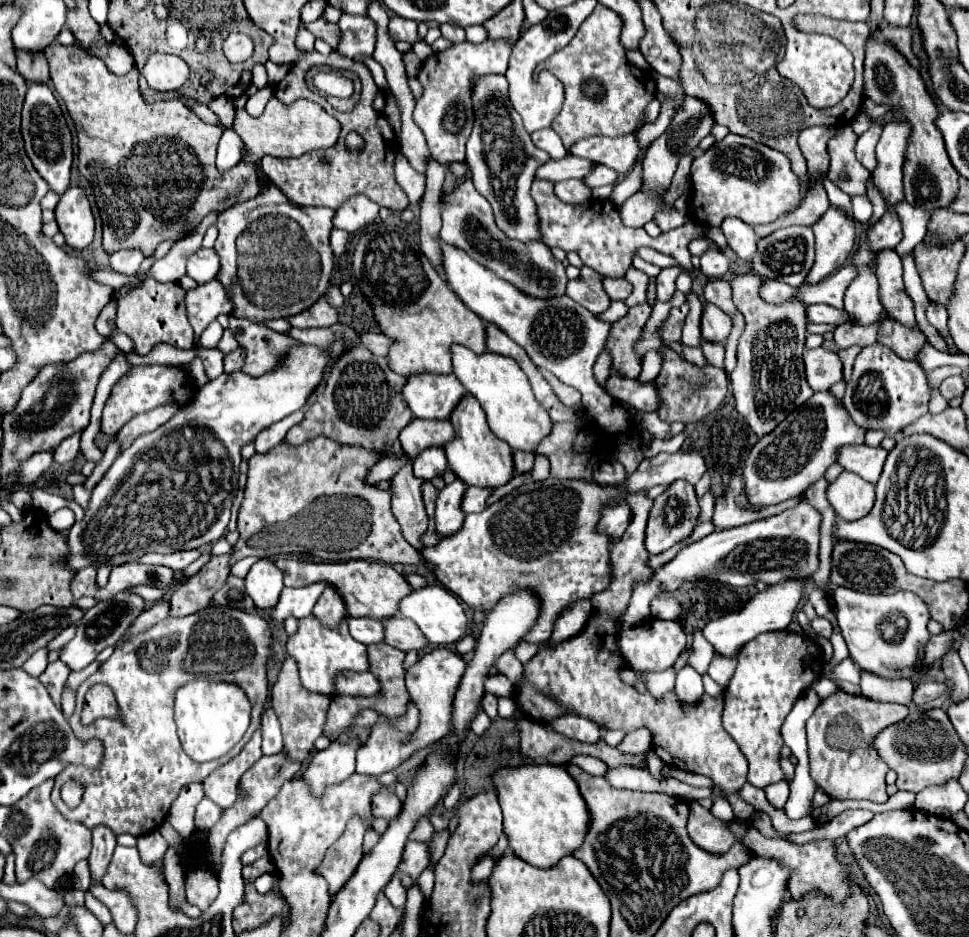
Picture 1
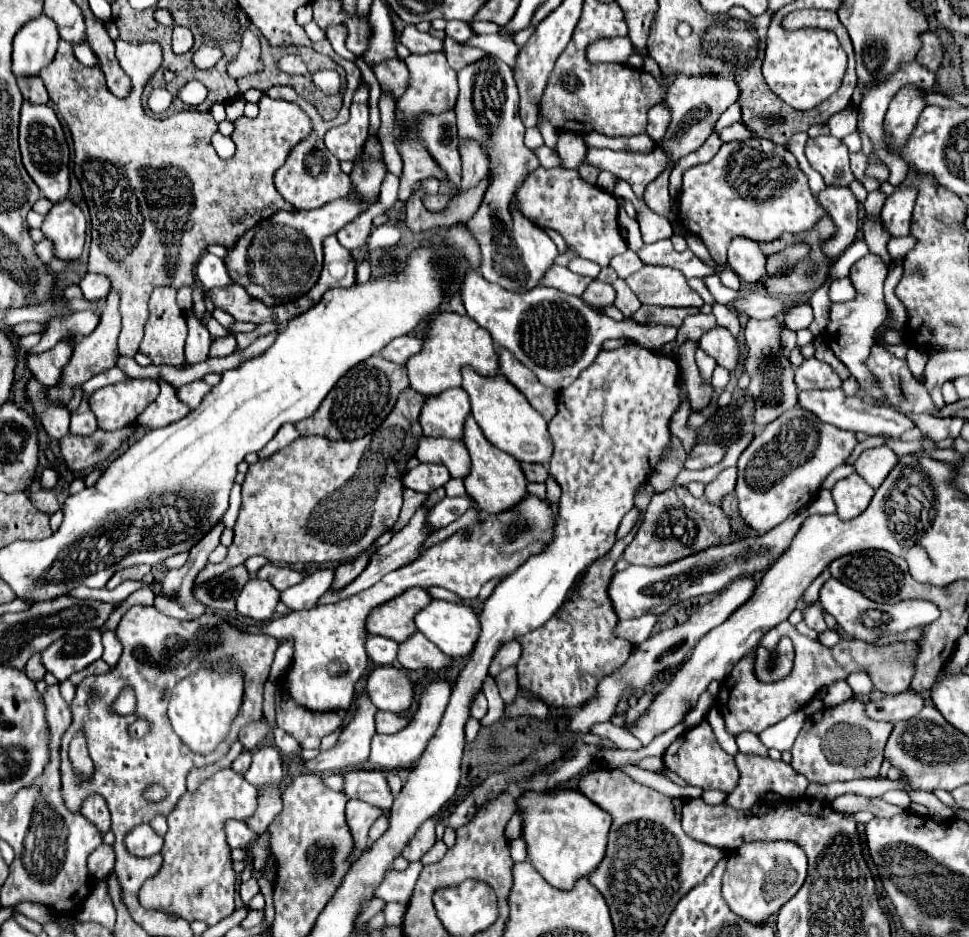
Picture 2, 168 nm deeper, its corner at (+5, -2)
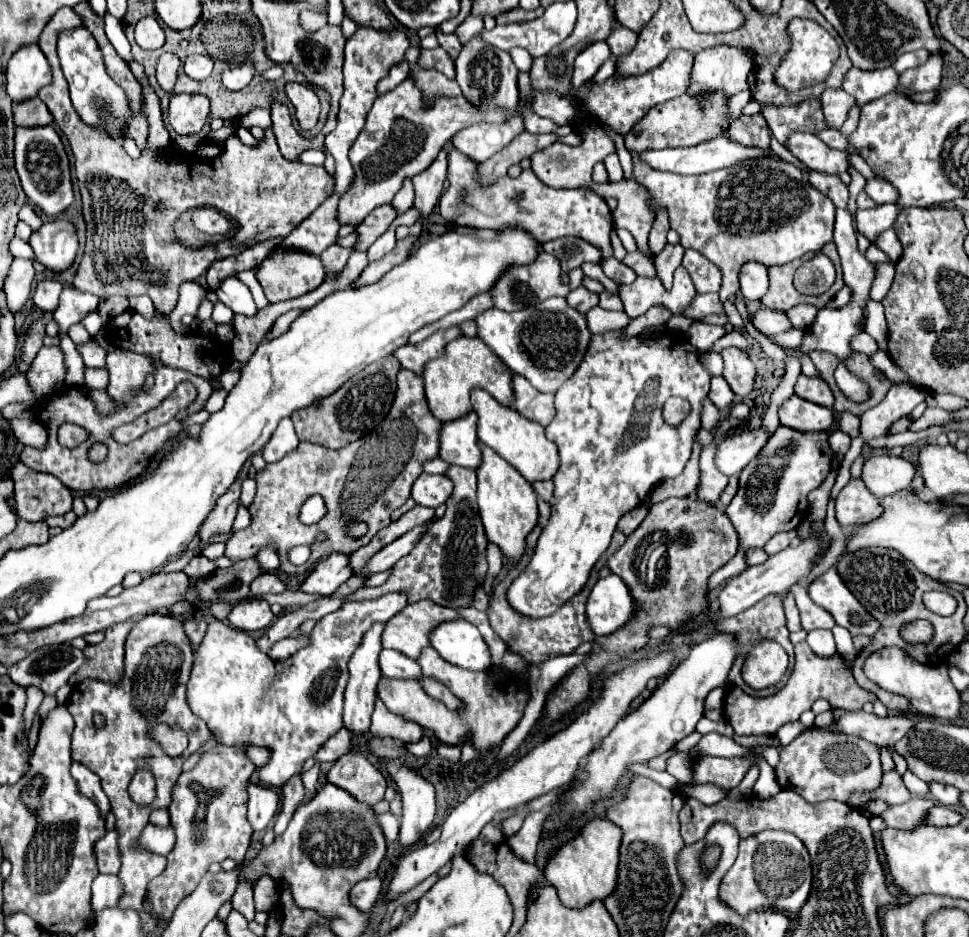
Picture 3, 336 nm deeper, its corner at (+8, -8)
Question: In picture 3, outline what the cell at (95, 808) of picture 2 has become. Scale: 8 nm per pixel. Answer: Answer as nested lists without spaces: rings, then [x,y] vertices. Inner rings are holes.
[[[73,762],[73,766],[71,766],[71,776],[77,782],[77,790],[83,796],[89,796],[89,800],[93,800],[97,804],[97,808],[101,808],[101,816],[107,816],[111,810],[111,804],[109,804],[103,788],[101,788],[99,778],[89,768],[85,768],[77,762]]]

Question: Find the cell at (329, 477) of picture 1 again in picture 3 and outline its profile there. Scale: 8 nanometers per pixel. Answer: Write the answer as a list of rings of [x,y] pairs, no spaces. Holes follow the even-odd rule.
[[[401,370],[393,408],[383,420],[383,426],[375,428],[375,434],[367,434],[341,450],[301,442],[295,452],[289,452],[283,460],[267,464],[257,472],[257,494],[249,506],[251,524],[229,538],[225,556],[231,562],[239,562],[257,556],[261,548],[271,546],[281,558],[281,572],[303,574],[311,570],[315,562],[329,556],[329,552],[353,554],[357,548],[369,544],[381,528],[389,526],[391,512],[403,506],[411,496],[411,486],[423,472],[423,462],[439,454],[439,428],[441,422],[427,408],[421,376]],[[309,494],[319,494],[325,500],[327,514],[315,524],[301,524],[299,510]],[[357,522],[367,524],[367,534],[361,538],[353,538],[343,530]],[[319,532],[327,534],[323,542],[317,542]],[[299,544],[311,546],[311,558],[303,566],[293,566],[287,560],[287,552]]]

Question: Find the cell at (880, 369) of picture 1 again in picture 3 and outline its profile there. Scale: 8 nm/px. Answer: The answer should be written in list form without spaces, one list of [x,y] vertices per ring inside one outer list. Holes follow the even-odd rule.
[[[869,300],[867,304],[865,332],[876,340],[879,350],[887,352],[887,323],[884,308],[880,302]]]

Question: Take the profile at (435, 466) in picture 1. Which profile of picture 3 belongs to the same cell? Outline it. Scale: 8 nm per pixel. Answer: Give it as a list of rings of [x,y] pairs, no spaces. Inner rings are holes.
[[[421,474],[411,488],[411,498],[421,506],[437,508],[439,504],[443,504],[449,498],[451,492],[453,492],[453,482],[447,476]]]

